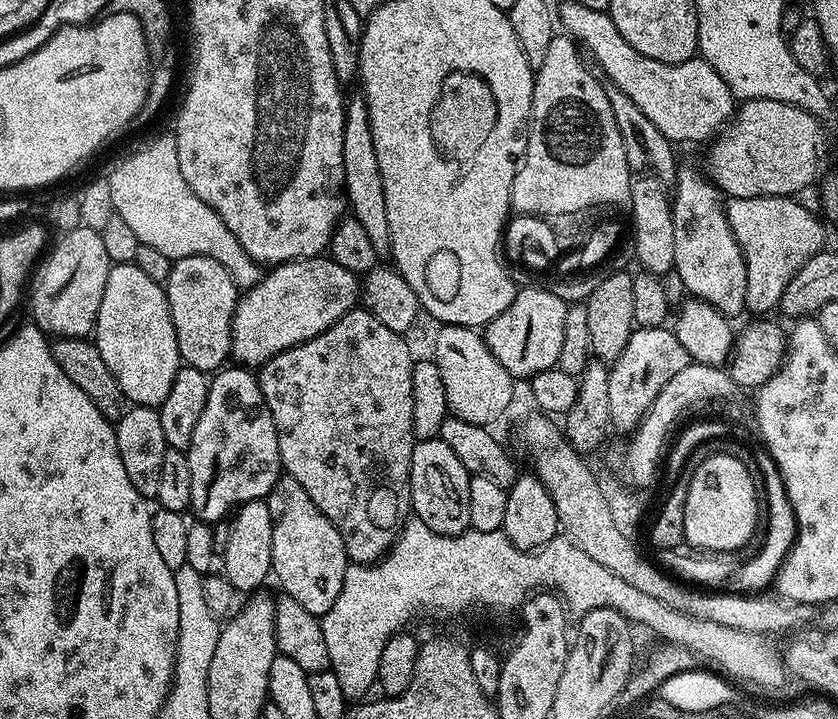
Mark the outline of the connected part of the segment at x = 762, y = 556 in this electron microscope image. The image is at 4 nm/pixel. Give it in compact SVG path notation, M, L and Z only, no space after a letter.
M763 451L760 456L760 468L763 472L763 489L766 488L765 505L770 508L770 523L768 525L768 534L765 540L759 545L760 549L752 558L746 562L739 562L733 567L730 575L724 581L724 586L731 593L758 594L765 591L775 581L777 570L780 569L781 562L791 552L792 545L796 540L796 515L793 507L790 506L788 492L785 490L784 483L781 480L781 474L777 470L777 464L774 462L769 452Z

